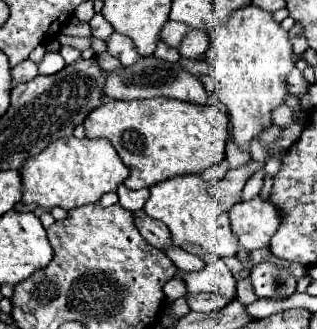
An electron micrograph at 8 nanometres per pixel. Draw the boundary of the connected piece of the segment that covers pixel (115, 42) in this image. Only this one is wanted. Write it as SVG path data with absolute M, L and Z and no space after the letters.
M112 33L110 39L108 39L108 53L114 55L116 59L120 59L120 63L124 67L130 67L134 63L138 63L142 57L140 53L136 51L134 43L130 37L126 35L120 35L120 33Z

